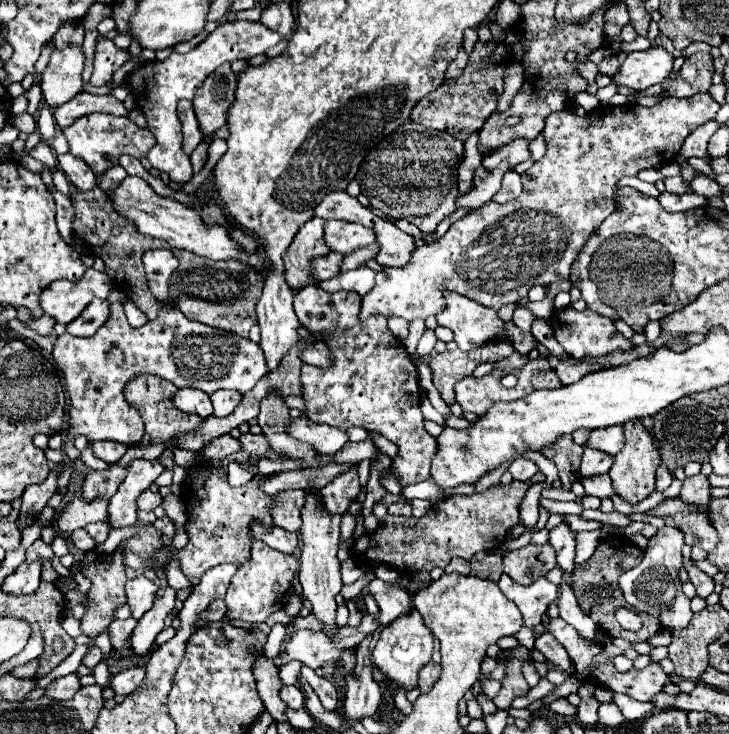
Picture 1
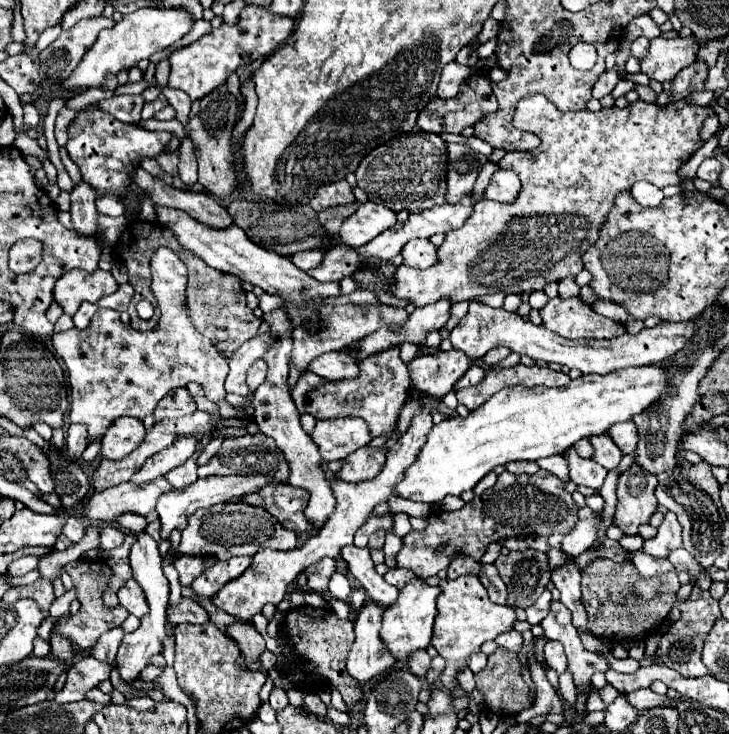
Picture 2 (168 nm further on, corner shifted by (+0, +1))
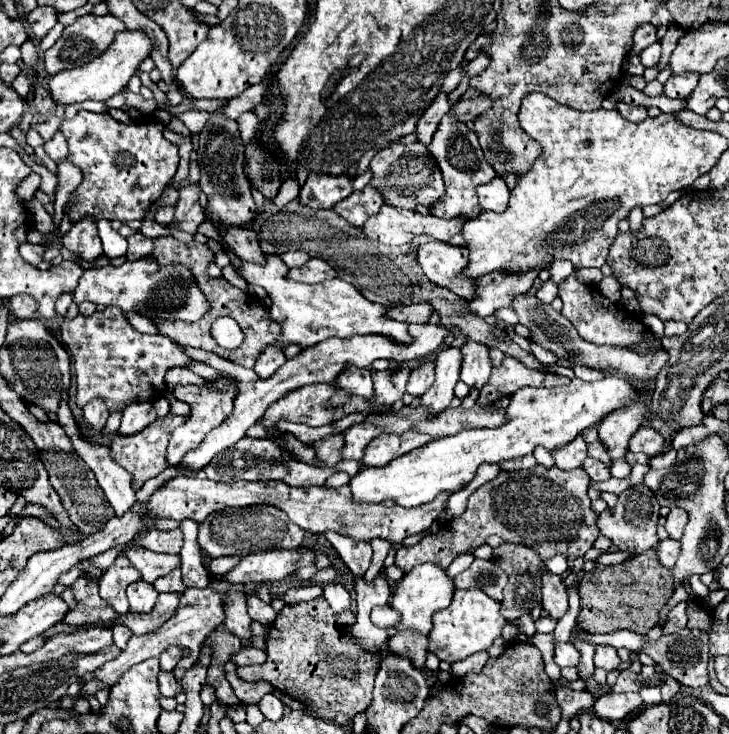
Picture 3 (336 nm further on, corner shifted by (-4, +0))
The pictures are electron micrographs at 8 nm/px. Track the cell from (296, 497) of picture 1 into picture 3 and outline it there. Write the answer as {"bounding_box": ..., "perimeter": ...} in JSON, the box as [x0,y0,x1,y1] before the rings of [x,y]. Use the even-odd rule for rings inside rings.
{"bounding_box":[147,476,447,544],"perimeter":[[[177,476],[165,482],[161,488],[157,488],[147,502],[149,514],[153,518],[173,518],[177,522],[191,518],[195,522],[203,522],[207,514],[219,512],[225,508],[237,508],[237,506],[253,506],[253,504],[267,504],[281,508],[291,522],[301,526],[305,532],[311,534],[325,534],[327,530],[335,532],[345,532],[357,542],[369,542],[373,538],[383,538],[389,540],[391,544],[403,542],[407,536],[419,534],[427,530],[439,514],[445,510],[447,496],[441,494],[437,500],[417,506],[417,508],[405,508],[405,506],[385,506],[385,504],[365,504],[365,502],[355,502],[349,486],[341,488],[329,488],[329,486],[319,486],[319,488],[291,488],[285,482],[213,482],[207,478],[187,478],[187,476]]]}

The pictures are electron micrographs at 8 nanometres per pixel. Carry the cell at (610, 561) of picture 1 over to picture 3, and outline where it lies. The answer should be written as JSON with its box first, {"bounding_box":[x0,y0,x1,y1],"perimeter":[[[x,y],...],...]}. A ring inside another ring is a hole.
{"bounding_box":[579,548,673,634],"perimeter":[[[649,548],[623,564],[597,564],[593,572],[585,572],[579,596],[579,628],[591,634],[609,634],[613,630],[633,630],[647,634],[657,624],[661,608],[673,596],[673,574],[657,560],[657,550]]]}

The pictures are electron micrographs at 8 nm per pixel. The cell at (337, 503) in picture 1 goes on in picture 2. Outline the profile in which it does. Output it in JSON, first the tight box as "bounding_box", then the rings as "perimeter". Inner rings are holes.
{"bounding_box":[337,447,387,483],"perimeter":[[[361,447],[349,459],[345,459],[343,469],[337,473],[343,481],[359,483],[375,477],[385,465],[387,449],[385,447]]]}

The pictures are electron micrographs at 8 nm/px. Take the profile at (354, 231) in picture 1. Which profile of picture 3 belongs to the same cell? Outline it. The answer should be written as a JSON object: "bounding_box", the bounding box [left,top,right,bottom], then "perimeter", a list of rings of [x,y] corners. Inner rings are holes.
{"bounding_box":[361,204,463,246],"perimeter":[[[383,204],[377,214],[369,216],[369,220],[363,224],[361,230],[371,240],[377,240],[389,246],[401,246],[401,244],[409,244],[413,236],[423,232],[435,236],[437,240],[447,242],[453,234],[461,232],[461,226],[463,226],[463,220],[459,218],[443,220],[431,214],[423,216],[413,210],[393,208],[389,204]]]}

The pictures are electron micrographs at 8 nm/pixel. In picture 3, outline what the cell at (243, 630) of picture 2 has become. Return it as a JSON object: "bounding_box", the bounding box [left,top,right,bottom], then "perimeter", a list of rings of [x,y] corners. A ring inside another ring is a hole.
{"bounding_box":[211,582,251,640],"perimeter":[[[213,582],[211,584],[215,590],[223,590],[227,592],[227,600],[225,600],[225,628],[229,632],[233,632],[235,636],[239,636],[241,640],[251,640],[251,616],[247,614],[247,604],[245,604],[245,596],[241,592],[241,584],[223,584],[223,582]]]}

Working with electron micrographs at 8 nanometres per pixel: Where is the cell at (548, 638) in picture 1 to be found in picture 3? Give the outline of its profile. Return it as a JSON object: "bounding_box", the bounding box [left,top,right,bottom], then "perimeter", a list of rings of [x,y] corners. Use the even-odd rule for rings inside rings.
{"bounding_box":[553,644,579,668],"perimeter":[[[557,644],[555,646],[555,656],[553,656],[555,664],[559,668],[567,668],[567,666],[575,666],[579,660],[579,652],[573,644]]]}

